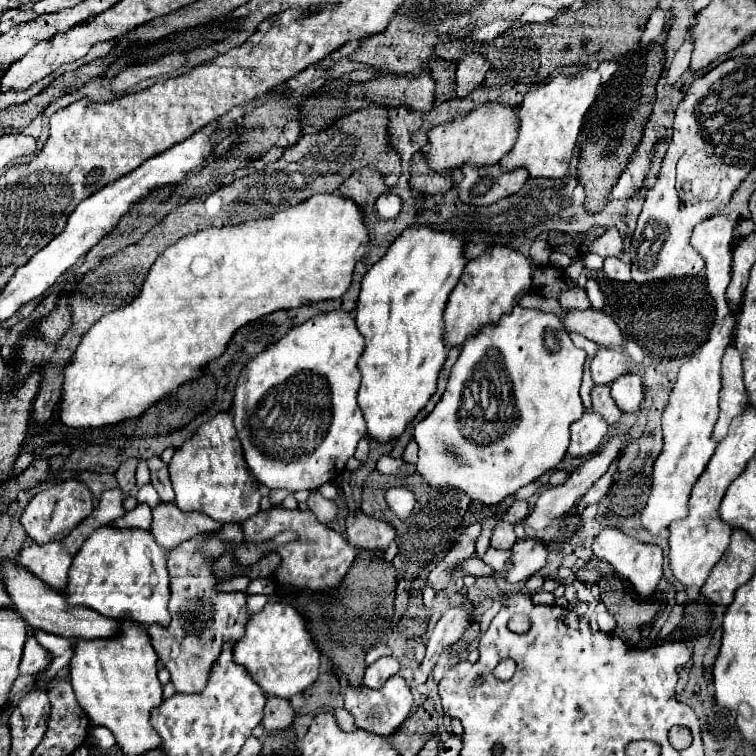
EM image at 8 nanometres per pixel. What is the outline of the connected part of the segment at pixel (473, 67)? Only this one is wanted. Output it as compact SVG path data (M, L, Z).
M479 52L465 54L457 62L457 96L467 96L475 86L479 86L487 74L491 64L487 64L485 56Z

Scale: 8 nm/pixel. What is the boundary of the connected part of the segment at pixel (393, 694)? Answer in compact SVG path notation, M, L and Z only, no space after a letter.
M395 674L391 676L383 688L379 690L373 690L373 688L365 688L365 684L359 684L359 686L353 686L349 682L345 682L341 688L339 688L339 696L343 698L343 704L345 708L355 716L355 722L359 728L367 730L367 732L375 732L379 736L387 736L391 734L395 728L399 728L399 724L411 714L411 706L413 706L413 696L411 696L411 690L407 686L407 682Z

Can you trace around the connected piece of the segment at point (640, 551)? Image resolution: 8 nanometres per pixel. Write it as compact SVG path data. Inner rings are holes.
M607 528L595 538L593 556L603 560L603 562L609 562L613 566L613 570L619 576L623 576L633 586L635 594L641 598L651 596L657 590L657 584L663 576L663 552L661 552L661 548L655 544L643 544L631 536L621 534L615 528Z

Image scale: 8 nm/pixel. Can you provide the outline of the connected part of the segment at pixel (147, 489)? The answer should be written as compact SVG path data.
M147 484L147 486L143 486L143 488L139 488L139 492L137 492L137 496L135 496L139 502L147 502L151 508L157 508L159 504L161 504L161 500L159 500L159 494L155 492L155 488L151 486L151 484Z

